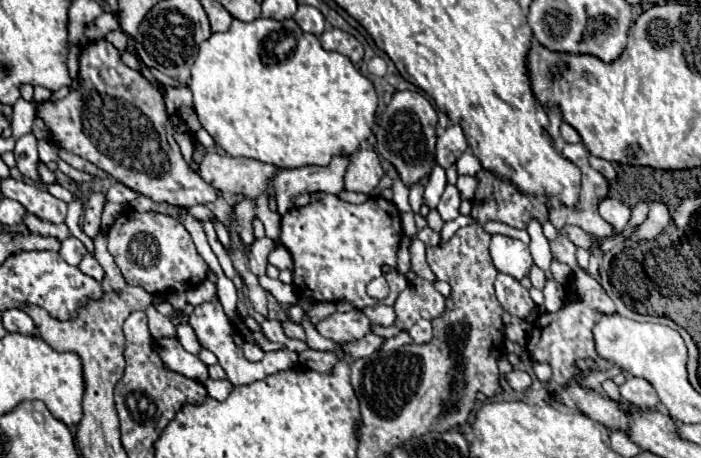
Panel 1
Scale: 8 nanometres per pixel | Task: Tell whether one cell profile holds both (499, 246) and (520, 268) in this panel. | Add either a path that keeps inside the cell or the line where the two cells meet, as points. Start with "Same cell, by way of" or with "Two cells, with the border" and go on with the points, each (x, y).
Same cell, by way of (511, 255)

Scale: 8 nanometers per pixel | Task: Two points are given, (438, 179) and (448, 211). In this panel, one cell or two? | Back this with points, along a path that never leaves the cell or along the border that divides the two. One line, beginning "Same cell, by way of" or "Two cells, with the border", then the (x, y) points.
Two cells, with the border (437, 209), (437, 206), (439, 205), (442, 195), (444, 194), (447, 184)

